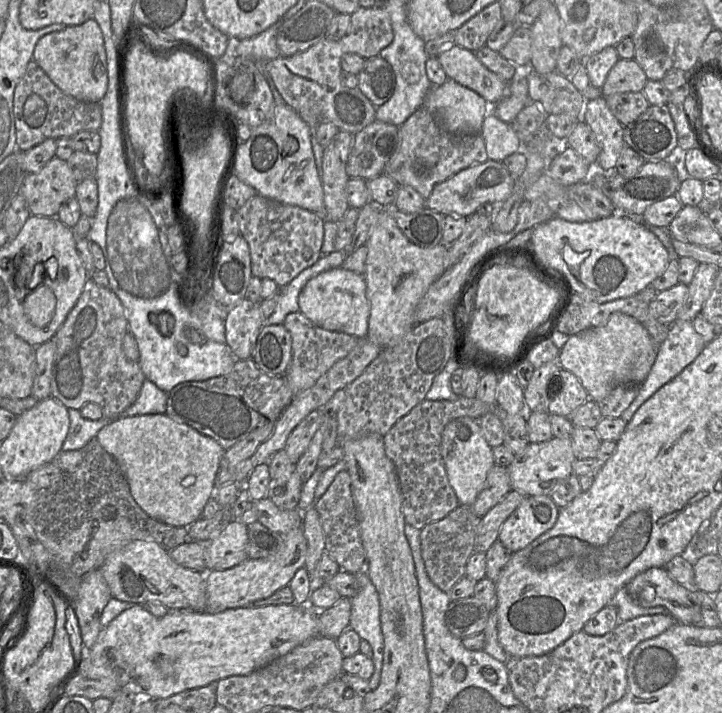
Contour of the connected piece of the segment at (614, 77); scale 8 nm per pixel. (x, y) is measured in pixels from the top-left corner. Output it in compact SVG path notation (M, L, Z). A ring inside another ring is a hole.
M620 58L609 71L601 90L603 96L639 92L644 89L647 81L646 74L634 58Z

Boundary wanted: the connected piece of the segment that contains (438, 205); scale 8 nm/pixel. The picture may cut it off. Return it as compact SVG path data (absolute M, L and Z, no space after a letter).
M487 160L462 169L447 180L434 186L425 206L444 215L470 216L484 203L503 201L511 194L514 179L502 162Z

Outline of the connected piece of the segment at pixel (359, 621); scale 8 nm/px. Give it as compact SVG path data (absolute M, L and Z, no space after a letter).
M367 572L355 573L360 590L351 598L349 628L353 629L361 639L366 640L373 651L374 672L369 682L372 688L380 683L384 656L384 640L380 622L380 601L378 592Z

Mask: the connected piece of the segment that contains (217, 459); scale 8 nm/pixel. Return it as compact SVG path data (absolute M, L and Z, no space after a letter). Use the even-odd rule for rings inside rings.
M147 414L125 418L119 418L109 425L103 427L96 436L103 449L108 452L117 462L122 474L124 475L130 493L139 507L153 519L173 527L190 527L198 519L202 518L202 512L210 498L215 492L215 478L221 466L221 459L225 450L212 438L199 433L187 424L176 422L166 414Z

